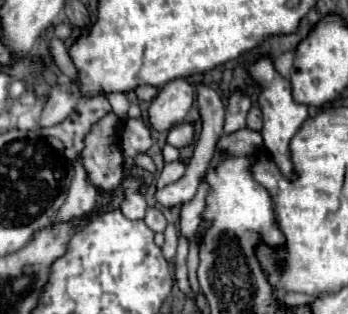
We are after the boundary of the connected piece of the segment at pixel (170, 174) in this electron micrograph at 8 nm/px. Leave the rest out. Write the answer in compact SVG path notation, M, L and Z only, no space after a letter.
M177 160L172 163L165 163L161 173L157 177L157 185L163 187L167 183L173 183L181 177L183 177L186 170L186 165L181 161Z

